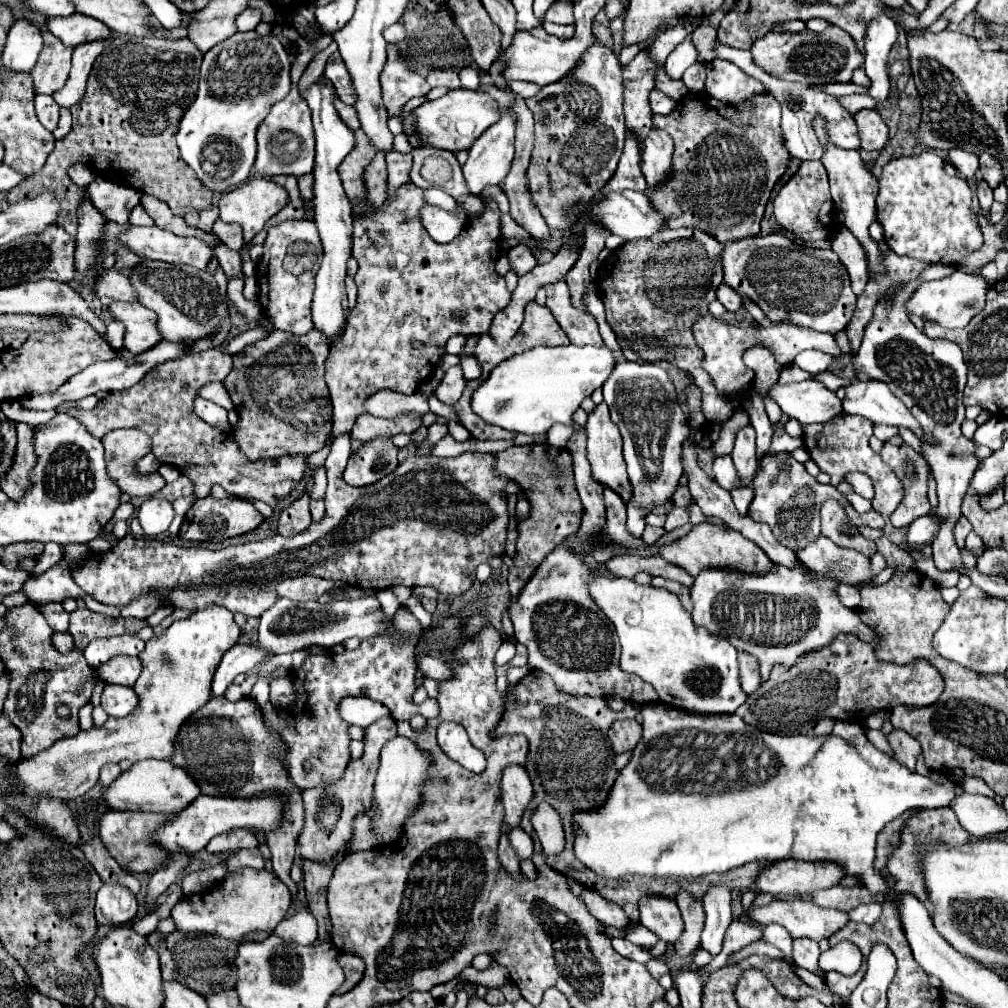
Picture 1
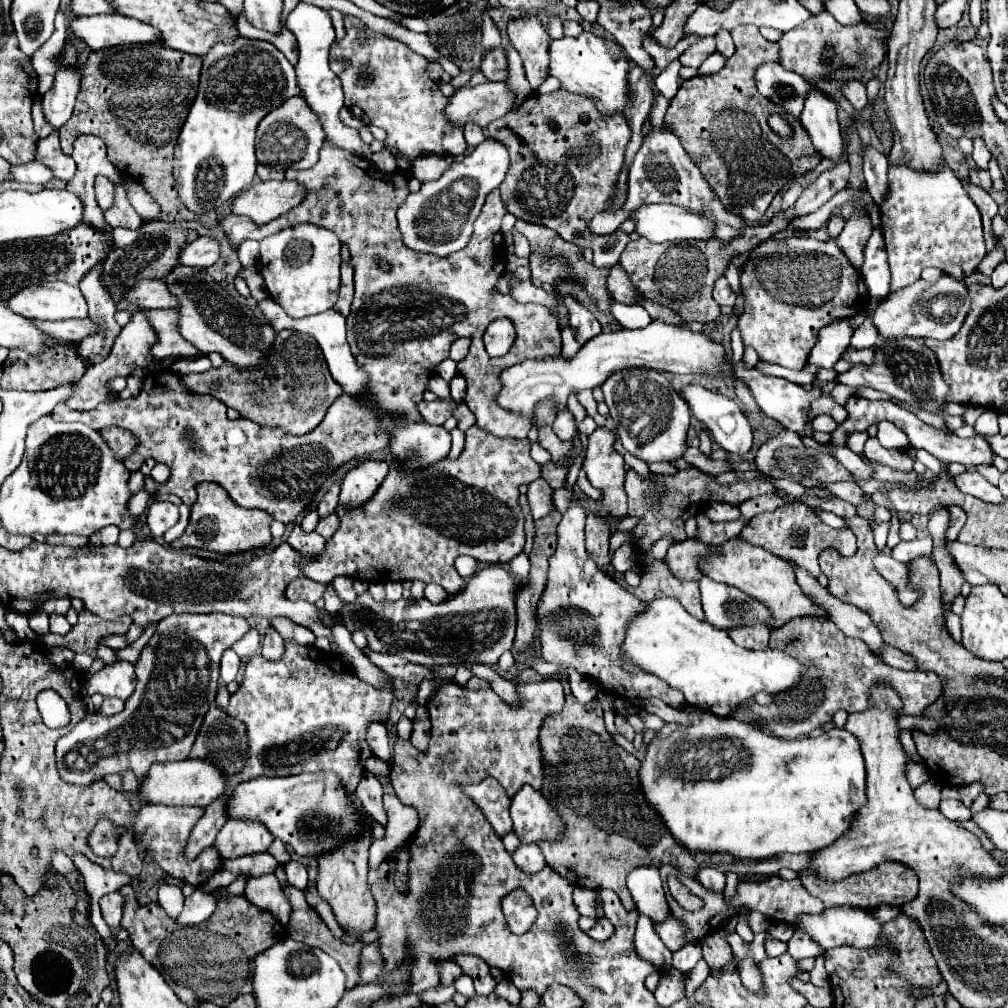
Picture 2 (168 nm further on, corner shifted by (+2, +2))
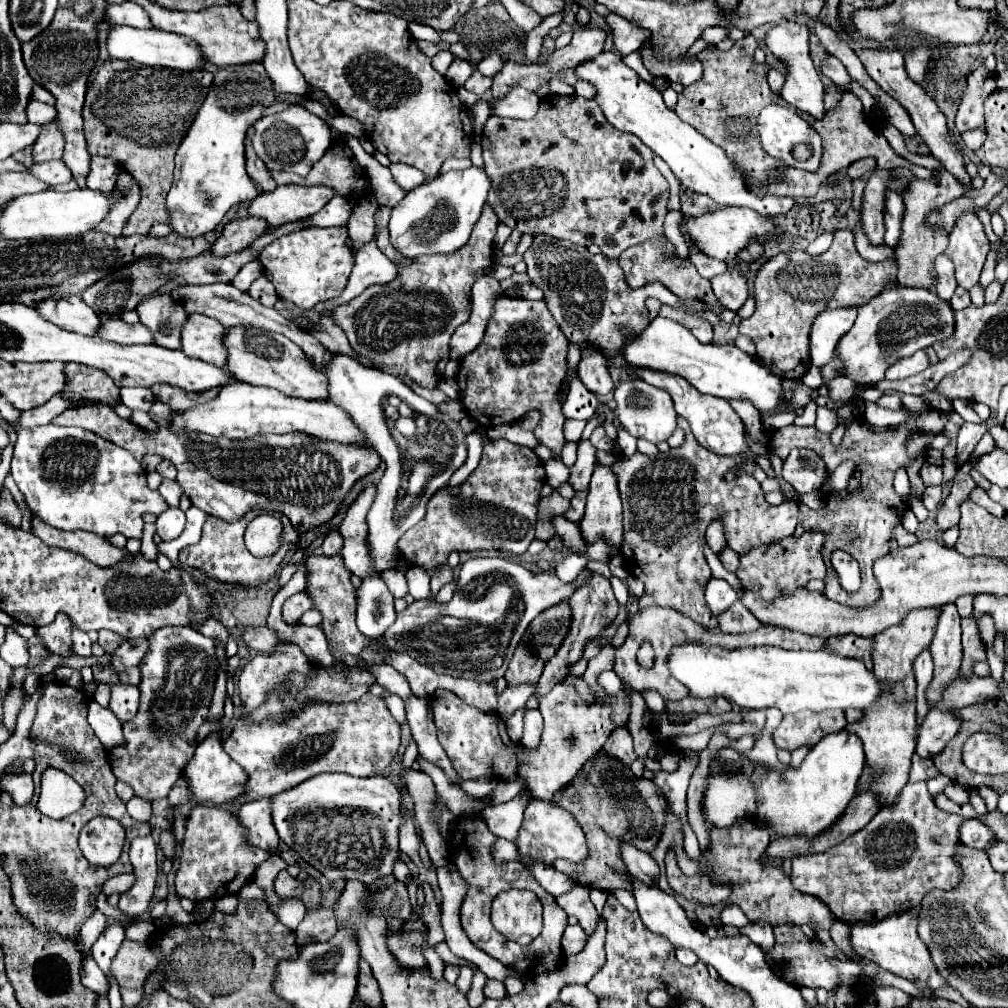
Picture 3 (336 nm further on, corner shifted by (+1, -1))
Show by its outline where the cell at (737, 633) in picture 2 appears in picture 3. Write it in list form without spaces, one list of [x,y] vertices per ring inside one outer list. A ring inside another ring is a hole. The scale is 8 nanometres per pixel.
[[[735,601],[735,605],[729,611],[721,613],[717,619],[719,619],[721,631],[731,633],[731,635],[751,633],[761,627],[759,619],[755,619],[755,615],[741,601]]]

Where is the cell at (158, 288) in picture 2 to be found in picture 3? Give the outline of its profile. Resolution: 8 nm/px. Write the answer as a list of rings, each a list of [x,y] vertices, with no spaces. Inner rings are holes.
[[[211,283],[211,285],[191,285],[191,287],[177,287],[173,289],[175,299],[187,299],[187,313],[203,313],[207,317],[217,319],[219,323],[223,323],[225,327],[231,325],[253,325],[265,331],[273,331],[273,333],[281,333],[285,337],[289,337],[295,345],[299,345],[309,357],[313,357],[313,361],[319,367],[325,367],[327,361],[331,359],[331,353],[323,349],[323,345],[319,341],[315,341],[309,333],[305,333],[303,329],[295,327],[287,317],[283,317],[277,309],[269,309],[263,307],[259,301],[255,301],[249,293],[243,293],[239,289],[235,289],[231,283]]]

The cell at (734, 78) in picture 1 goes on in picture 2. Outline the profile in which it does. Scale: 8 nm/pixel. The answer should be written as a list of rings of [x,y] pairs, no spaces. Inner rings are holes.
[[[718,30],[716,32],[716,48],[718,52],[722,52],[726,58],[734,54],[734,42],[732,42],[732,36],[728,30]]]

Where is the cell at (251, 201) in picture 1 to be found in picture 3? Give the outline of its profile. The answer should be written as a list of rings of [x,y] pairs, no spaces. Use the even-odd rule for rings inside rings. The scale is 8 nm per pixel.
[[[279,185],[275,191],[259,193],[249,203],[247,213],[265,219],[267,227],[279,227],[315,215],[331,197],[333,191],[329,187]]]

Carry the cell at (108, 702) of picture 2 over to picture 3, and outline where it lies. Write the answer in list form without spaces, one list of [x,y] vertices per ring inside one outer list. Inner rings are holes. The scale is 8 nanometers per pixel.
[[[95,701],[89,703],[89,725],[105,749],[111,749],[111,747],[117,747],[119,743],[123,743],[119,719],[115,719],[115,715],[111,715],[111,709],[105,709],[105,707],[97,705]]]

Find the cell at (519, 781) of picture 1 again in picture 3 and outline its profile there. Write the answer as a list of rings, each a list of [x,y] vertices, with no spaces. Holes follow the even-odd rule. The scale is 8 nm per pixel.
[[[531,799],[527,809],[525,809],[525,819],[519,829],[517,837],[517,847],[521,857],[531,857],[531,859],[541,859],[547,865],[551,865],[555,859],[567,859],[567,861],[583,861],[587,857],[587,845],[585,845],[585,835],[575,821],[575,817],[559,807],[553,801],[541,801],[541,799]]]

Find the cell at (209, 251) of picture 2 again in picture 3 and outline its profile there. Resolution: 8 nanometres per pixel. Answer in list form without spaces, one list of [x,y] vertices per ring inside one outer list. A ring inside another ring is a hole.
[[[245,217],[245,219],[233,219],[227,223],[217,237],[217,241],[211,247],[211,253],[215,255],[227,255],[227,253],[239,253],[249,243],[253,243],[263,231],[267,229],[263,219]]]

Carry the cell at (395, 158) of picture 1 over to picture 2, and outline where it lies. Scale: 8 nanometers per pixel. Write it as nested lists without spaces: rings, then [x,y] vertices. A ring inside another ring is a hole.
[[[344,14],[346,36],[334,40],[330,46],[330,68],[342,82],[344,106],[348,110],[362,110],[370,124],[386,130],[386,140],[392,148],[398,148],[398,168],[406,170],[408,158],[416,158],[424,152],[442,152],[442,154],[464,154],[468,148],[464,140],[462,126],[450,124],[446,120],[448,96],[440,92],[440,84],[430,80],[426,74],[428,60],[404,42],[368,30],[360,18]],[[360,34],[366,34],[364,42]]]

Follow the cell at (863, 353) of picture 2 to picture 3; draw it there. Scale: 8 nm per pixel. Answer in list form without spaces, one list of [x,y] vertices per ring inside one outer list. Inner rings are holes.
[[[917,351],[913,357],[909,355],[907,359],[899,359],[899,363],[891,365],[891,367],[887,369],[885,379],[905,379],[905,377],[917,375],[919,371],[923,371],[923,369],[927,369],[927,367],[929,367],[929,361],[927,361],[925,351]]]

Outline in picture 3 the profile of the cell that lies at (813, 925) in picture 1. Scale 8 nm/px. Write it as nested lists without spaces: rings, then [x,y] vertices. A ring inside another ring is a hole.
[[[909,913],[891,915],[887,919],[881,919],[879,923],[853,923],[849,925],[849,943],[857,955],[875,961],[879,967],[899,977],[905,977],[909,981],[919,979],[931,989],[939,989],[945,983],[945,979],[937,973],[927,947],[917,937],[917,917]]]

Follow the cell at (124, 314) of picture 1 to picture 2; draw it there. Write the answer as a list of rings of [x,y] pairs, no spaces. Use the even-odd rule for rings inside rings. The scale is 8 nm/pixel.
[[[144,310],[150,324],[154,324],[154,330],[158,332],[158,344],[154,344],[152,354],[158,360],[170,358],[170,356],[184,356],[184,358],[194,358],[194,356],[206,356],[198,348],[194,348],[186,338],[182,338],[178,330],[178,312],[174,310]]]

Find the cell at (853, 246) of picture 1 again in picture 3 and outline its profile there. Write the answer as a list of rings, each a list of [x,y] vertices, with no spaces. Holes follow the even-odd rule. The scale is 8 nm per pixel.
[[[877,169],[869,177],[867,187],[863,191],[863,203],[861,203],[861,209],[859,209],[861,231],[865,233],[865,237],[873,245],[883,243],[883,233],[885,233],[885,225],[883,225],[883,193],[887,189],[887,179],[889,179],[889,171],[885,171],[885,169]]]

